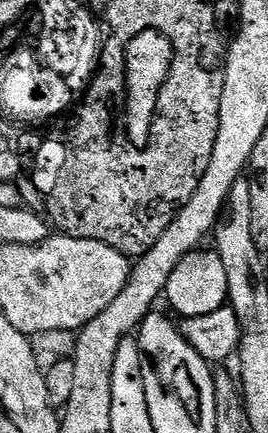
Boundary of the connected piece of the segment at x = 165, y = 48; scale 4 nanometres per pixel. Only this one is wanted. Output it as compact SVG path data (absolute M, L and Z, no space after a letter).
M146 30L131 38L126 51L126 131L133 148L145 150L152 140L153 123L159 112L158 99L169 84L175 61L172 41L156 30Z

